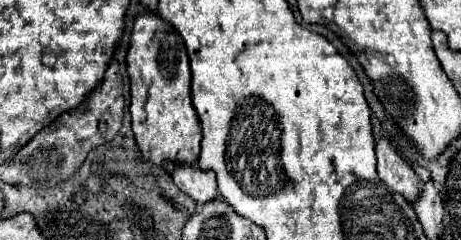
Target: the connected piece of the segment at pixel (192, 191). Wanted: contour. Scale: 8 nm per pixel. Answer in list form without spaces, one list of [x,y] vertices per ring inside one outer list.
[[[177,164],[171,172],[177,188],[197,204],[207,204],[219,196],[213,174],[215,172],[203,172],[195,168],[195,164]]]

